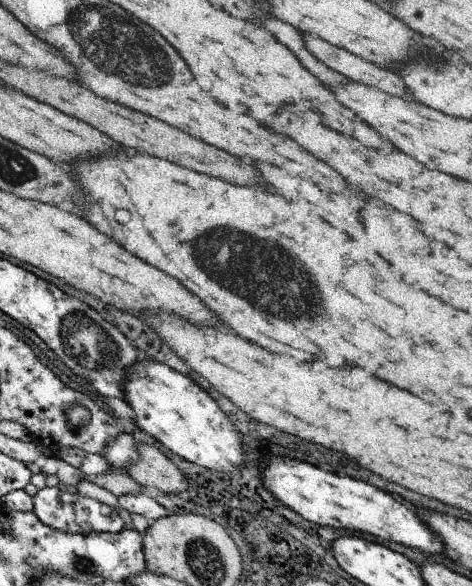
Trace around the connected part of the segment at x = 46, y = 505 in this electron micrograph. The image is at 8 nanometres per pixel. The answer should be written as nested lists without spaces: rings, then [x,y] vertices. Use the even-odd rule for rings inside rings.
[[[44,487],[39,489],[32,497],[33,514],[39,519],[41,524],[59,530],[59,532],[69,532],[71,534],[85,534],[90,532],[117,534],[123,528],[123,520],[119,518],[117,510],[109,506],[79,495],[79,493],[69,494],[62,492],[57,487]]]

